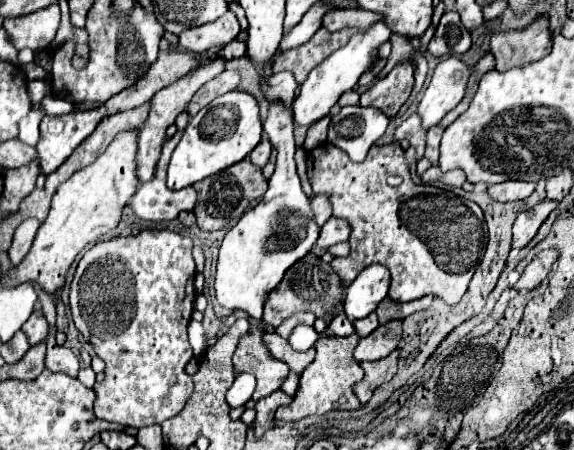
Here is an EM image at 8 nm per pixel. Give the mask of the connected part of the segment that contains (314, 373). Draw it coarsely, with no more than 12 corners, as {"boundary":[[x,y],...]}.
{"boundary":[[360,336],[320,338],[290,406],[296,422],[330,410],[358,410],[352,384],[364,376]]}

